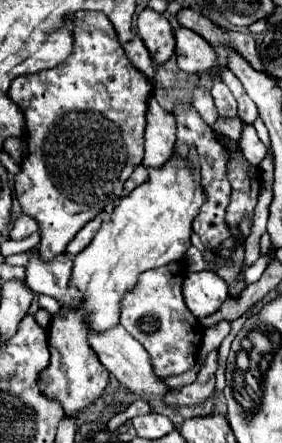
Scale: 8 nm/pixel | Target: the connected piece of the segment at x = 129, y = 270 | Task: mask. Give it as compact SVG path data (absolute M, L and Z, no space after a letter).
M191 150L187 160L171 158L163 168L149 170L149 180L123 196L119 206L103 220L91 244L73 258L71 286L83 294L81 308L61 308L49 324L49 366L39 376L45 398L59 402L65 418L87 410L109 384L109 372L101 366L89 346L89 334L105 332L119 324L119 300L135 288L139 274L155 266L165 266L183 258L191 246L191 222L205 202L199 184L197 154Z

